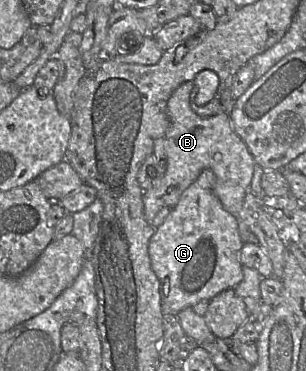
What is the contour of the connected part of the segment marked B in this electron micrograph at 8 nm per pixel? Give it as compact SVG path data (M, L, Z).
M184 82L168 99L167 114L170 123L164 135L167 165L162 179L143 192L144 217L146 221L151 222L161 208L173 208L201 171L210 169L215 175L212 191L223 208L237 219L240 238L243 243L247 243L252 232L240 218L240 211L244 197L250 190L255 161L244 141L234 131L228 113L200 117L192 110L189 97L192 87L193 82Z

